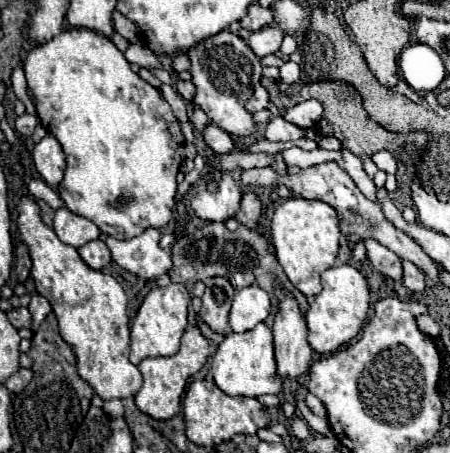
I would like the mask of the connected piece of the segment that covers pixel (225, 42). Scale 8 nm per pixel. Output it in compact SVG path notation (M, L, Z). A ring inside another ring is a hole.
M223 30L187 48L185 54L191 60L189 72L191 72L191 82L195 84L195 90L197 90L193 102L221 130L227 130L229 134L235 134L235 136L253 134L255 124L243 104L253 94L251 84L259 84L261 80L261 62L257 54L249 48L249 44L241 36L229 30Z

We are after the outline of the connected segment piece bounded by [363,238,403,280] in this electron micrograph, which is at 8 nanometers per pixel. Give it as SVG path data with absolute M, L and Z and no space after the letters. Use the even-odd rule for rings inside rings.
M373 238L363 240L365 248L367 248L367 258L373 264L373 268L377 268L383 276L389 276L393 280L401 280L403 270L401 270L401 258L391 252L389 248L385 248L383 244L379 244Z

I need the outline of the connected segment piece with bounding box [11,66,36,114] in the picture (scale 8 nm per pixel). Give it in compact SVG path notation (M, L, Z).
M23 66L14 69L11 75L12 90L26 107L26 113L35 114L36 108L33 99L27 94L27 80L24 74Z

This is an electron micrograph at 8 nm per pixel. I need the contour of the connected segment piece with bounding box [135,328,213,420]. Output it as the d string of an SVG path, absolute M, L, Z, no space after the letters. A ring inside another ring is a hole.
M187 328L183 334L183 342L177 354L169 358L145 358L139 364L139 372L143 374L143 386L135 394L135 404L141 412L149 414L155 420L169 420L179 412L181 406L181 394L187 386L187 380L207 362L207 358L213 354L211 344L203 338L199 328Z

